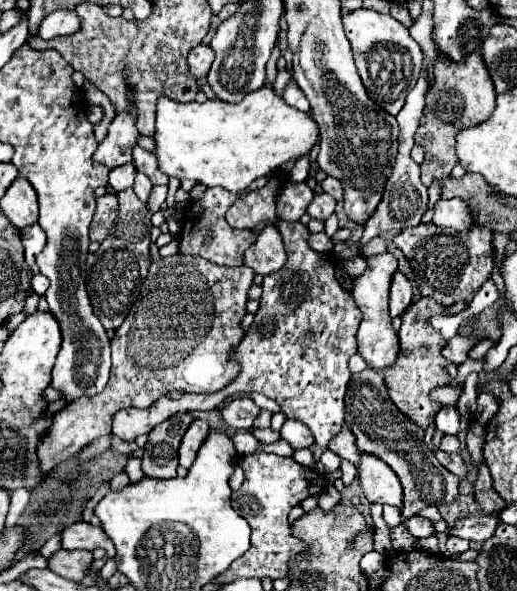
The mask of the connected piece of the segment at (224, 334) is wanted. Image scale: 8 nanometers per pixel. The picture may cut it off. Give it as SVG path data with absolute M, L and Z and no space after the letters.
M175 254L169 258L159 258L151 262L149 276L143 284L143 292L139 294L137 302L133 302L133 308L129 310L123 324L115 330L115 336L111 340L111 378L103 392L89 398L79 398L73 404L69 404L65 410L57 412L53 418L51 430L41 438L39 458L41 458L41 470L45 474L53 472L57 466L61 466L67 460L75 460L83 446L91 444L103 434L111 432L111 422L117 410L123 408L147 408L157 398L179 390L179 392L219 392L229 382L233 382L241 366L233 360L233 350L245 336L245 330L241 328L241 318L247 312L249 302L249 288L253 284L255 272L246 265L240 267L213 266L211 262L205 262L203 258L183 256Z

